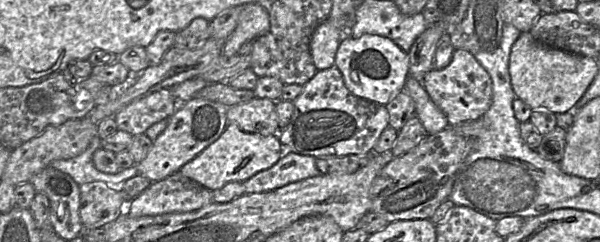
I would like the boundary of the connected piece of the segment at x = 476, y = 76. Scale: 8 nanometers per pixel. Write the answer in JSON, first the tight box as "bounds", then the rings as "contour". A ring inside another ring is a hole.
{"bounds":[423,49,492,126],"contour":[[[456,49],[451,62],[443,69],[431,69],[423,80],[424,89],[446,115],[449,126],[482,117],[492,102],[492,80],[485,68],[466,50]]]}

